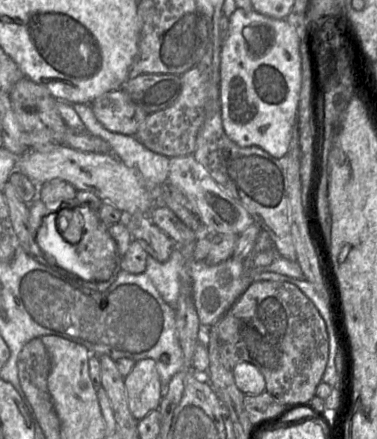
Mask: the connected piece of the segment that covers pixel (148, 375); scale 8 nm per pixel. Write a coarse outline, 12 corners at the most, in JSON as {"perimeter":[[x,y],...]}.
{"perimeter":[[154,359],[124,377],[136,420],[158,409],[163,386]]}

